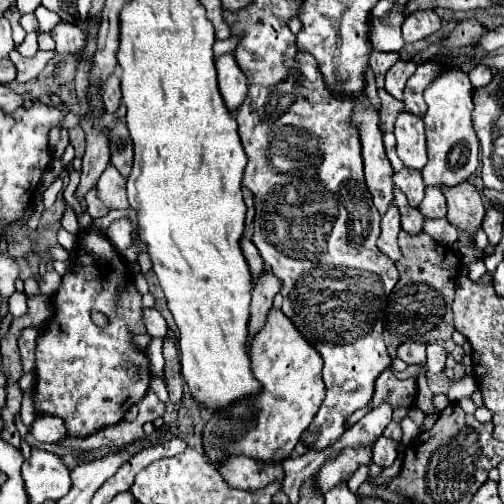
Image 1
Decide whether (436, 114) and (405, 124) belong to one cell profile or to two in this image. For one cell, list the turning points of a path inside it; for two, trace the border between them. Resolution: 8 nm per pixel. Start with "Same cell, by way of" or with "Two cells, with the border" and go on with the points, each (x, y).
Two cells, with the border (421, 171), (422, 168), (426, 167), (428, 161), (427, 140), (425, 137), (425, 124), (423, 123), (423, 119)

